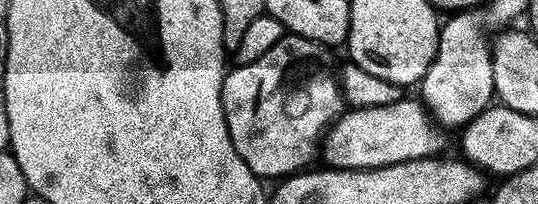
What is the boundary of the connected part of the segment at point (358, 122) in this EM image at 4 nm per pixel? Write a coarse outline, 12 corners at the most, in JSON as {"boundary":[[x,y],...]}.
{"boundary":[[418,98],[344,110],[328,168],[365,171],[442,152]]}

